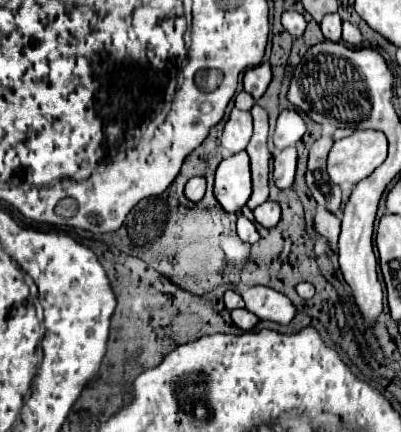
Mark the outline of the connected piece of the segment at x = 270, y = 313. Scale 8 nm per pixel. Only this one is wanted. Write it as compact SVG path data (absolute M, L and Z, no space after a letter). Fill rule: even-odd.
M253 286L253 288L243 290L241 294L245 300L245 308L249 308L261 320L289 324L297 312L285 294L267 286Z

